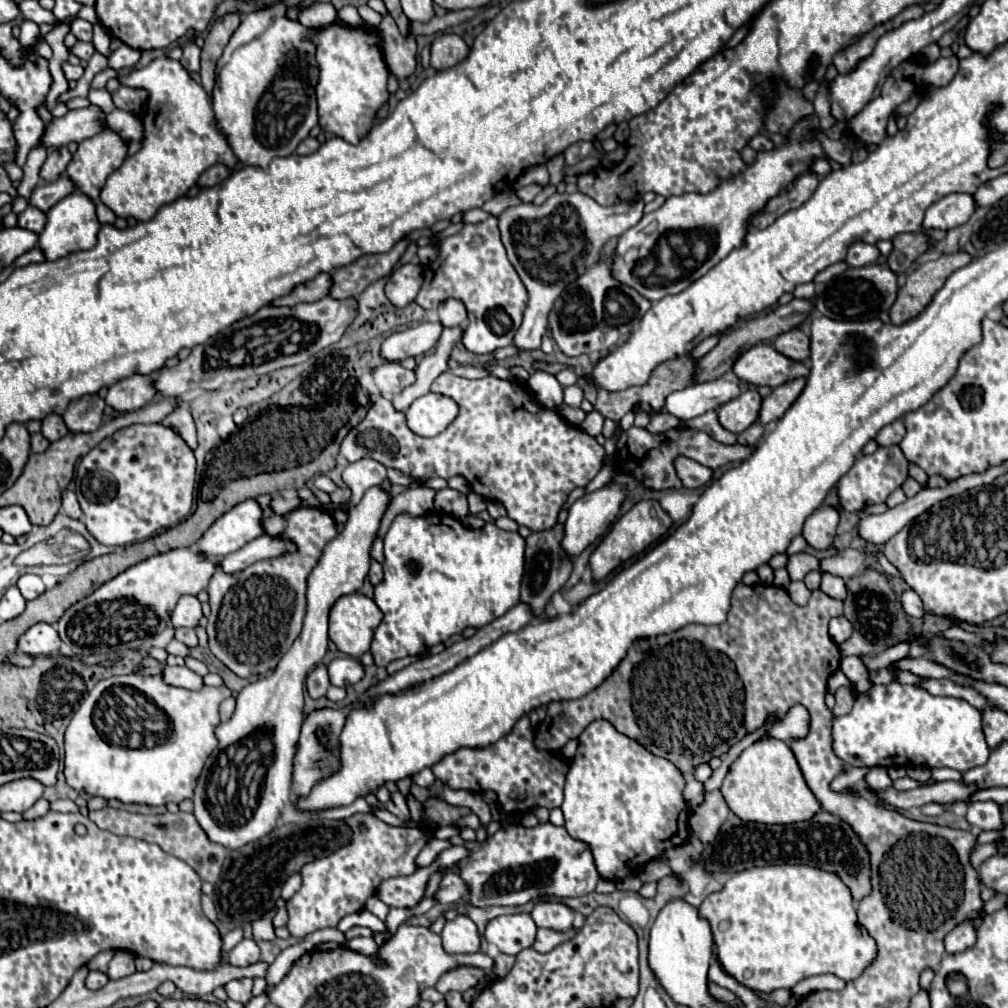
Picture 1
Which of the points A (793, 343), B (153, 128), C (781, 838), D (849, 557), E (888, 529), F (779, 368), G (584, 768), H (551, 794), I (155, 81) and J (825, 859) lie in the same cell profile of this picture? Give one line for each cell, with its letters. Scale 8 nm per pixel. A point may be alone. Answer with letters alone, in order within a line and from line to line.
A
B I
C J
D
E
F
G
H

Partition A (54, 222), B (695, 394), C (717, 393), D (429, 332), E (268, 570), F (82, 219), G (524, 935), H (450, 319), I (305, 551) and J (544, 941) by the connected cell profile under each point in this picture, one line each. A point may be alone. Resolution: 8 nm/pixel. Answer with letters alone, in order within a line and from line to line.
A F
B C
D
E I
G
H
J

